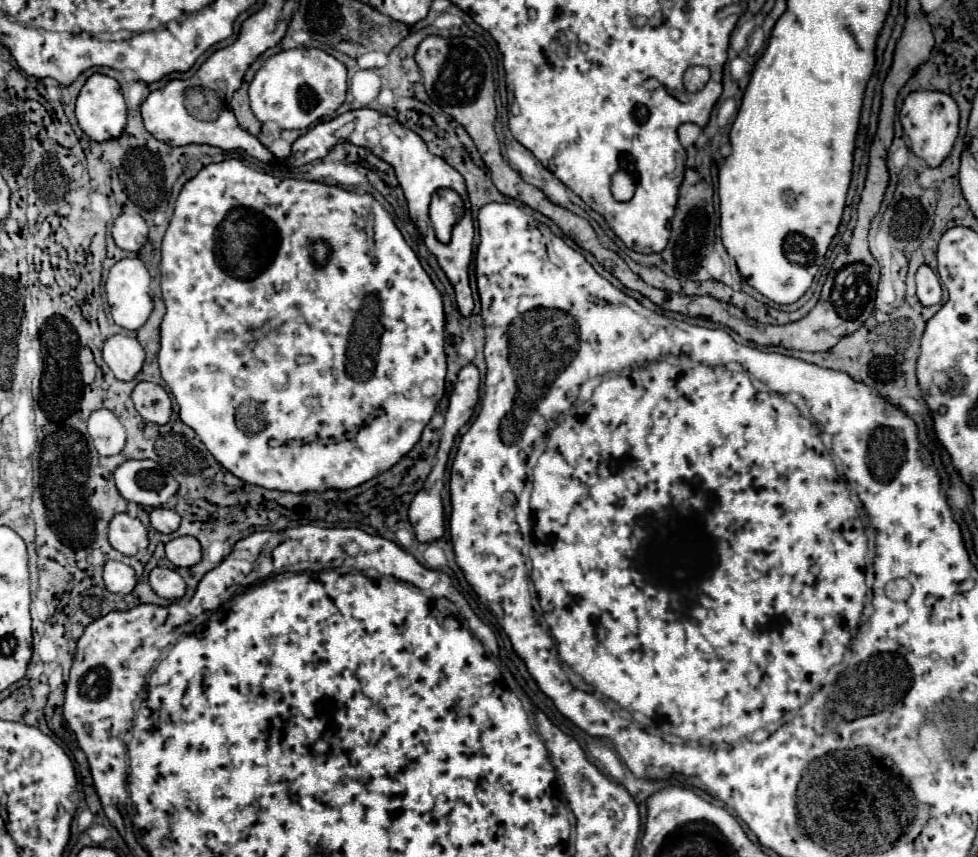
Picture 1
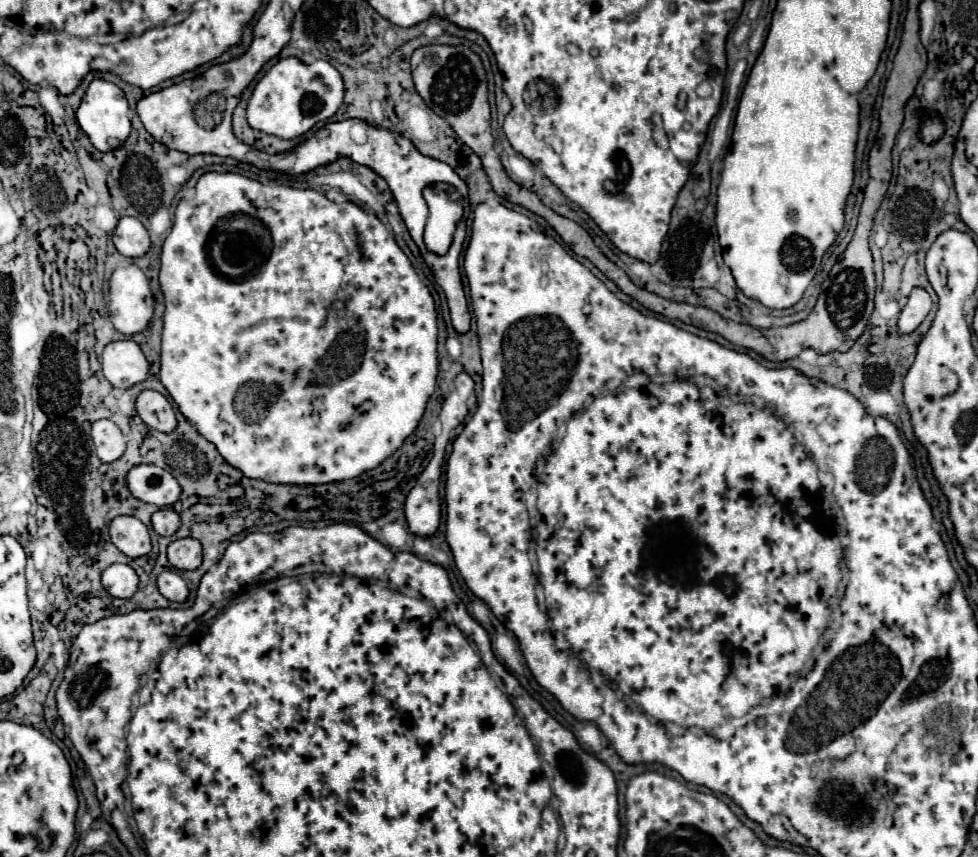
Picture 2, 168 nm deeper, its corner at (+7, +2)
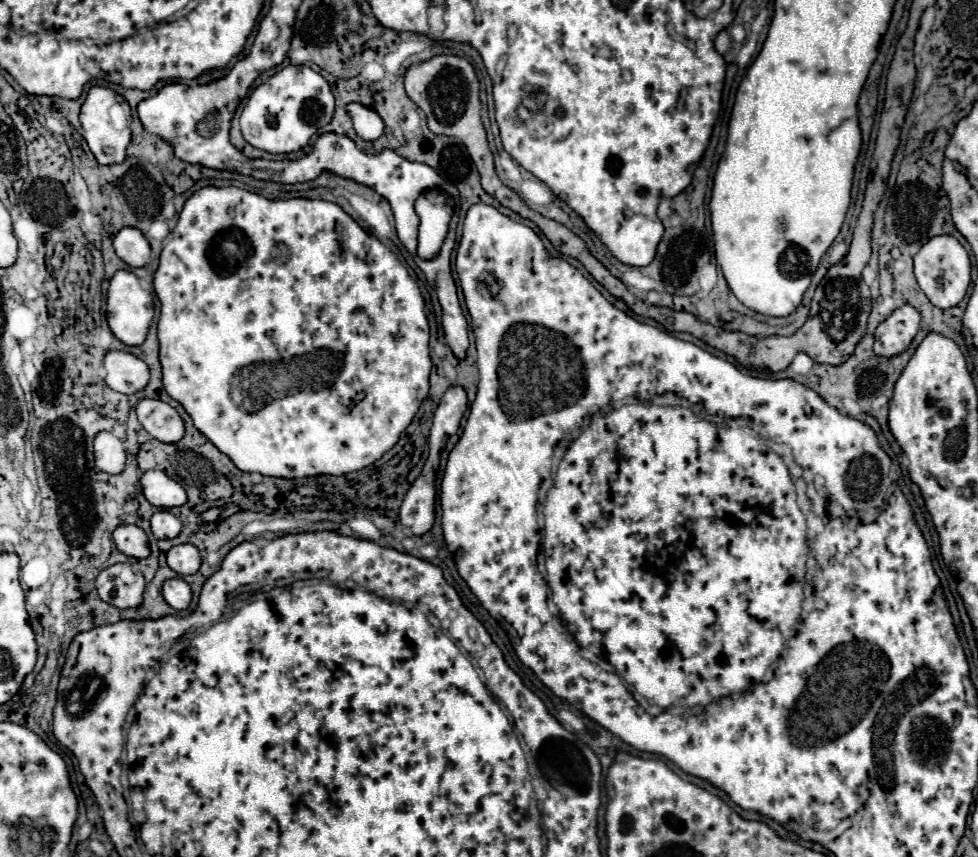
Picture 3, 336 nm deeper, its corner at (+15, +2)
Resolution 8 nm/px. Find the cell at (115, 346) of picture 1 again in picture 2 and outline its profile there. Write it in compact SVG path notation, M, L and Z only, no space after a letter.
M112 341L102 353L104 377L120 389L132 387L148 377L148 361L134 341Z

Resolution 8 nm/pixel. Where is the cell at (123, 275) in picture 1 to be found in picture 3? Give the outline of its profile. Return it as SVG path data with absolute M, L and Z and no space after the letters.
M124 269L118 271L108 287L108 305L106 305L106 313L108 313L108 325L112 329L112 333L128 347L138 347L144 343L146 335L148 335L148 327L152 323L154 317L154 303L152 303L152 295L148 291L144 291L140 287L138 277Z

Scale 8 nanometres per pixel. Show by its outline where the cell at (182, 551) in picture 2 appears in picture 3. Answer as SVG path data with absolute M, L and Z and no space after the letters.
M186 543L186 545L176 545L166 553L166 561L170 565L170 569L174 569L178 575L192 575L198 573L200 569L200 553L194 545Z

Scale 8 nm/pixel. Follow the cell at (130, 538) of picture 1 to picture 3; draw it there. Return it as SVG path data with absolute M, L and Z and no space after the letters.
M120 525L114 531L114 541L116 541L116 547L128 557L146 559L150 555L148 535L136 525Z

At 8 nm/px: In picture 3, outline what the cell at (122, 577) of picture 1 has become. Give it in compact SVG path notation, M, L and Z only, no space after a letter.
M116 563L104 569L96 579L96 589L102 601L118 607L140 607L144 595L144 575L130 563Z

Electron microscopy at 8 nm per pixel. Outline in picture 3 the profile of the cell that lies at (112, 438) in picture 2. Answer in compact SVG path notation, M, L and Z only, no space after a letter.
M108 431L98 433L94 439L94 455L96 455L96 467L100 471L110 475L118 475L124 471L126 451L124 443L116 435Z

